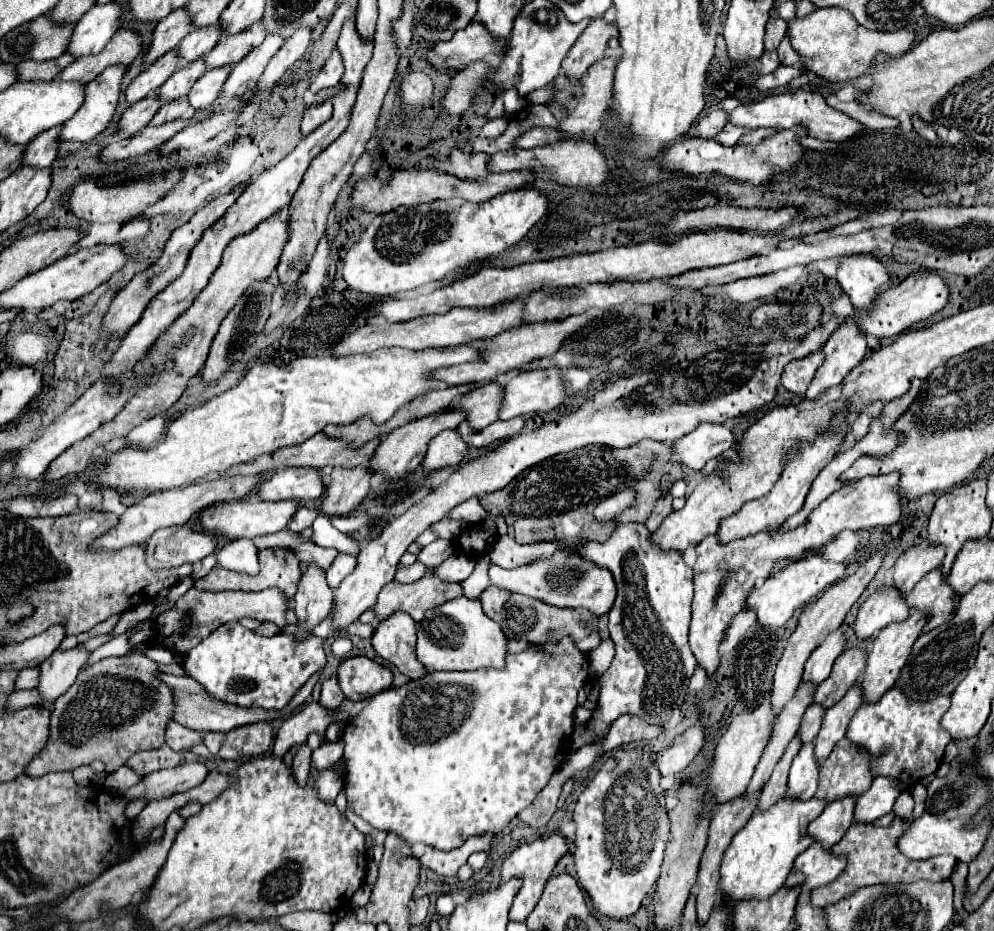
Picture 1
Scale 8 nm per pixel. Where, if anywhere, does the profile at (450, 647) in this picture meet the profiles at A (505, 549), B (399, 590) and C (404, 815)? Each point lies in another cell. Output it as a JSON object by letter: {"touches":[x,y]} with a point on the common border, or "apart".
{"A":"apart","B":{"touches":[438,606]},"C":{"touches":[473,669]}}

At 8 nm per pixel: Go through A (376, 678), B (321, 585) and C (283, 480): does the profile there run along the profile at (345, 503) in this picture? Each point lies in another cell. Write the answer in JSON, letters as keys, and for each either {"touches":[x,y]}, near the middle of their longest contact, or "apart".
{"A":"apart","B":"apart","C":{"touches":[321,495]}}

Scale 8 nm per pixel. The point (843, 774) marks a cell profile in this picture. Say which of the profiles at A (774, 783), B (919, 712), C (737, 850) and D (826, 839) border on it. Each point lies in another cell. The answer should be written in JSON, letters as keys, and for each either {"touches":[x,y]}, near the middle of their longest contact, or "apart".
{"A":"apart","B":{"touches":[865,750]},"C":{"touches":[821,798]},"D":{"touches":[842,797]}}

